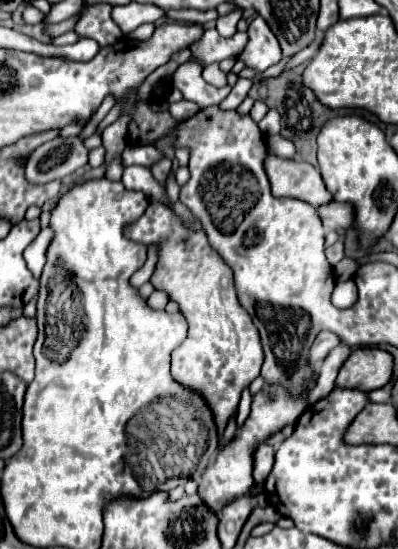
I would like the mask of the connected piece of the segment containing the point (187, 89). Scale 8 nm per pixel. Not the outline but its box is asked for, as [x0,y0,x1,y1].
[174,62,230,108]

